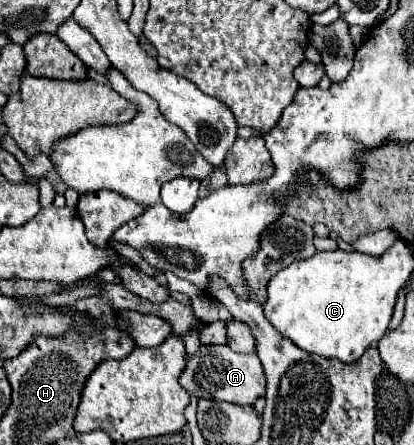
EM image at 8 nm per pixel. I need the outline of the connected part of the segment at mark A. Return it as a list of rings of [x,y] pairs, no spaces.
[[[200,346],[198,352],[186,360],[180,384],[196,398],[224,400],[238,406],[252,406],[266,392],[266,376],[258,356],[236,354],[228,346]]]

